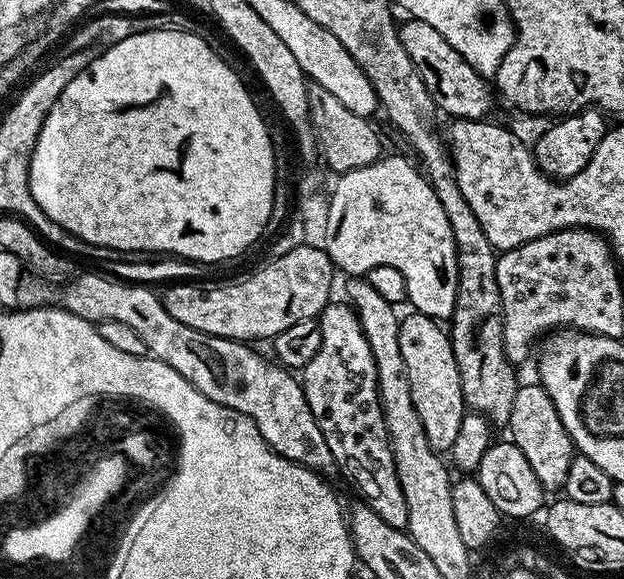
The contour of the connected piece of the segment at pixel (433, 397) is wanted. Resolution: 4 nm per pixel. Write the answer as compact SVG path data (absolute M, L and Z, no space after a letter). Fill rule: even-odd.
M412 310L411 315L404 314L399 320L399 336L401 337L401 358L405 361L405 373L409 381L409 393L413 397L413 409L417 409L417 417L421 417L421 425L425 428L425 437L429 437L429 445L440 453L450 452L457 441L457 433L461 433L461 421L465 414L465 404L461 393L461 377L457 369L457 361L453 357L453 345L450 334L443 331L436 320Z

